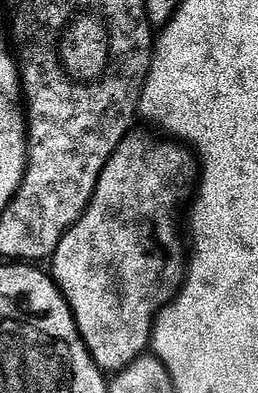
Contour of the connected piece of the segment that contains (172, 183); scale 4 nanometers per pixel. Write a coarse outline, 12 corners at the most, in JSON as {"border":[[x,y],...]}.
{"border":[[125,135],[50,274],[97,367],[133,361],[160,259],[186,255],[176,210],[198,160]]}

